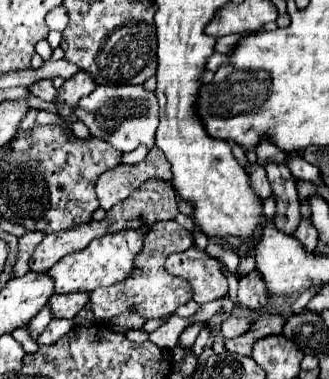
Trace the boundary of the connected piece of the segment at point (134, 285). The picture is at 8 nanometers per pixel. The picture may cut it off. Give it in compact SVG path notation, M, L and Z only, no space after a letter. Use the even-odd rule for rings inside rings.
M177 221L153 223L145 237L145 245L143 245L143 251L139 253L133 275L129 275L123 283L115 283L115 287L105 287L105 289L91 293L93 315L97 319L111 319L111 317L125 313L129 307L137 305L139 315L143 315L145 319L151 319L151 317L163 317L167 313L173 313L179 305L185 305L187 301L191 301L193 291L191 291L189 281L165 271L165 259L173 253L173 249L185 251L191 245L193 243L191 243L189 233Z

